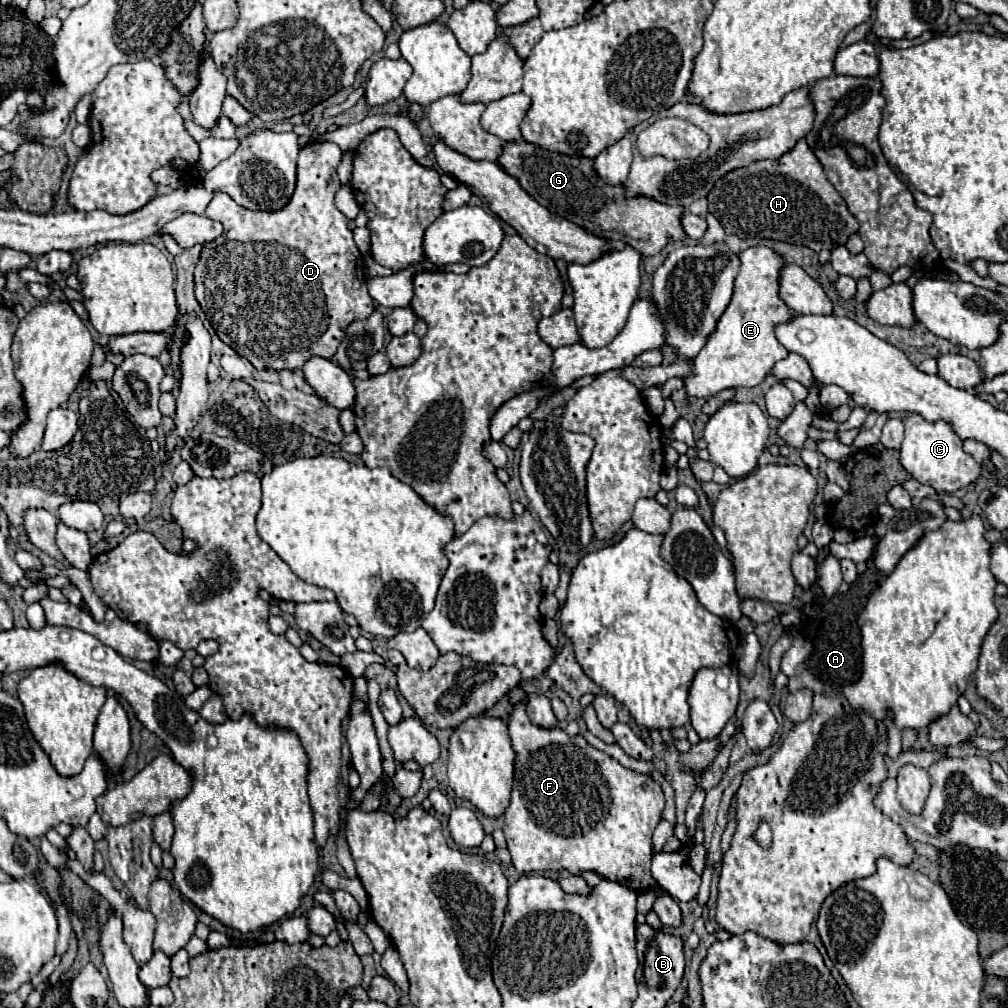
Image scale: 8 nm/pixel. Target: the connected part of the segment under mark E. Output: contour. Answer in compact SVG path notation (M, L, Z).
M750 247L740 253L740 273L734 281L734 295L718 319L714 333L708 335L702 351L690 359L692 373L682 377L688 397L708 399L722 389L756 387L788 351L778 343L774 325L784 321L792 311L778 297L778 273L784 261L768 247Z

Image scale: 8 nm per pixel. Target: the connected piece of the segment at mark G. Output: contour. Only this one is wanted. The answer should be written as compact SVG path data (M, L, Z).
M508 141L498 155L498 165L542 207L600 239L632 245L642 255L656 255L668 241L680 241L686 237L680 225L680 215L684 213L680 205L664 205L642 195L628 197L624 185L612 187L598 177L594 159L590 157L568 157L528 141Z

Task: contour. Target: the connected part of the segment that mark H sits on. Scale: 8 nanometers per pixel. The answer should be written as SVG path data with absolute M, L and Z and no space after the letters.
M798 139L798 143L780 159L754 161L748 167L734 169L724 177L720 177L716 187L708 193L708 211L720 221L726 235L736 235L740 239L760 237L760 239L786 241L804 245L816 253L820 249L834 249L836 245L844 245L846 239L858 231L858 221L850 215L844 199L826 179L820 161L810 151L804 139Z

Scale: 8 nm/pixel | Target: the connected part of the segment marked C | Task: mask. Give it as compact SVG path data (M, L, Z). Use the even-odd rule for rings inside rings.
M912 413L906 421L906 433L900 447L900 463L902 467L924 485L934 487L936 491L948 491L954 493L962 487L968 487L978 475L980 465L962 449L962 439L946 425L946 421L926 421L922 415Z

